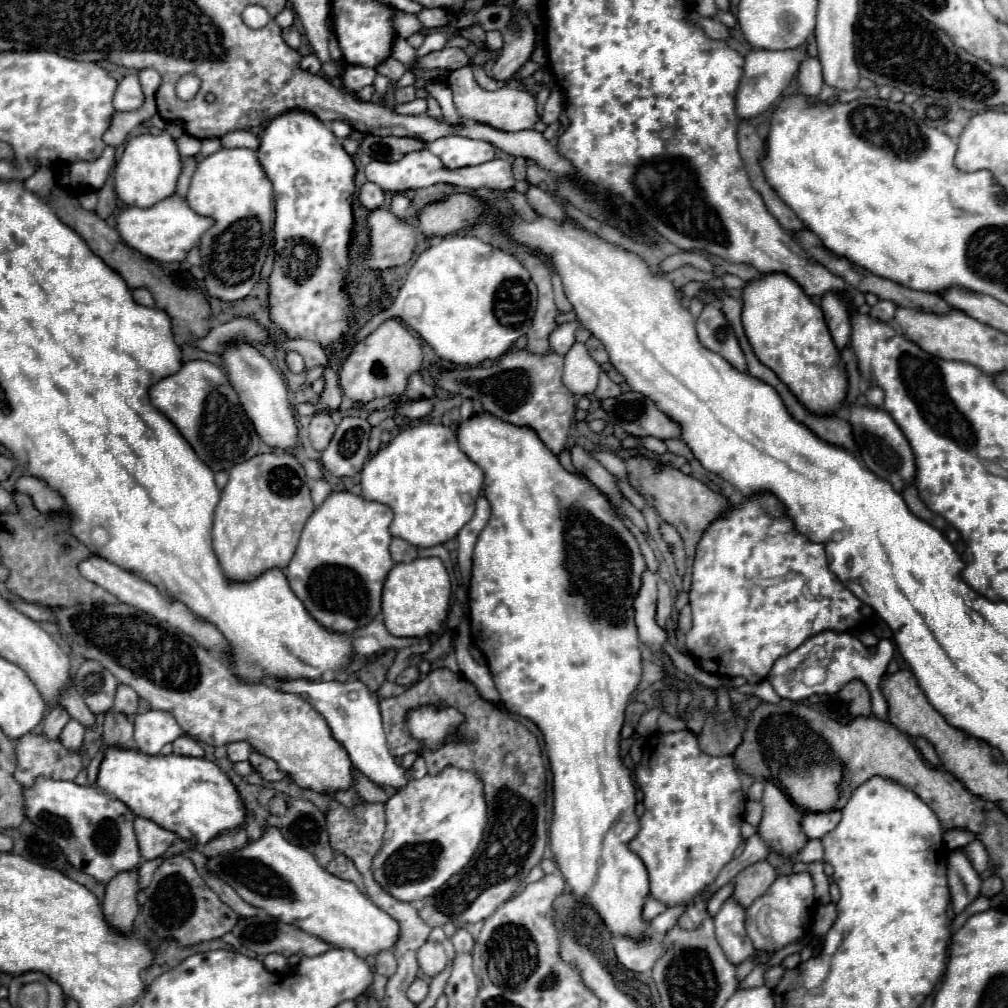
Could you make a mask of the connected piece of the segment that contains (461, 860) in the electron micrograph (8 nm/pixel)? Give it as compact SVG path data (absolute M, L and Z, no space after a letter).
M448 766L436 776L426 774L420 780L414 778L408 780L406 788L402 788L402 792L396 792L386 802L386 832L382 848L378 850L372 864L374 878L386 892L390 892L394 898L402 902L414 902L432 896L470 862L470 856L474 856L482 840L482 832L486 828L486 816L488 812L486 812L484 784L482 778L472 770Z

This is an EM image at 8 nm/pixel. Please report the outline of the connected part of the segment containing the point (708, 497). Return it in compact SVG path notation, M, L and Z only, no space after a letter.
M628 458L628 472L630 472L630 478L628 478L630 486L634 490L638 490L646 498L646 502L650 502L656 508L660 518L666 520L668 524L672 524L678 530L678 534L682 536L684 550L686 550L686 564L690 566L694 548L696 548L698 540L702 538L704 530L730 508L728 498L724 498L718 492L712 492L706 484L698 482L692 476L682 474L680 470L676 470L672 466L664 466L662 470L658 470L656 462L650 458Z

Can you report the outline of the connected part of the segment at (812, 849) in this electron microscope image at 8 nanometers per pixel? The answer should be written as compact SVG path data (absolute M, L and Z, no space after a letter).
M808 840L806 846L792 856L792 860L794 860L794 862L810 864L810 862L822 862L822 856L824 856L822 842L820 842L820 840Z

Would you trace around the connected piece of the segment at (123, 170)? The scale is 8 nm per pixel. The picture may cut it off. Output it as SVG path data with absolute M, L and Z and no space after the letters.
M166 128L160 134L146 132L146 134L134 136L124 144L124 152L114 168L116 194L128 206L150 208L156 202L174 194L180 168L182 168L182 160L176 150L176 142Z

